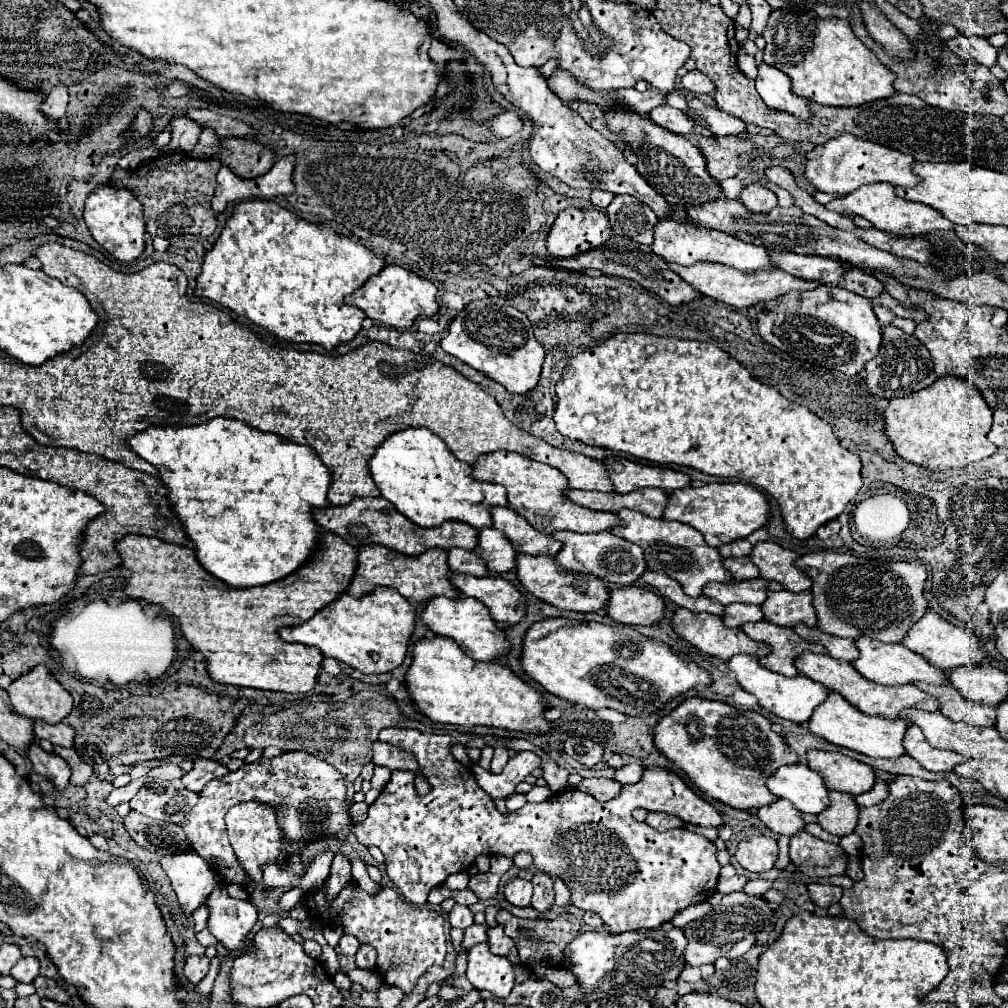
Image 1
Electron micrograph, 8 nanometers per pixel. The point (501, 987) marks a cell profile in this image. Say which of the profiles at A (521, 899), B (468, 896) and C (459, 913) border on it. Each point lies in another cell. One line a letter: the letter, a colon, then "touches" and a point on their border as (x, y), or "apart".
A: apart
B: apart
C: apart

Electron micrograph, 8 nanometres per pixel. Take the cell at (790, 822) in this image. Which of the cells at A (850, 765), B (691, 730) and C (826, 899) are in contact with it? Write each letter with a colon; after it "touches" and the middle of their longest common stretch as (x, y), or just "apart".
A: apart
B: touches (767, 803)
C: apart

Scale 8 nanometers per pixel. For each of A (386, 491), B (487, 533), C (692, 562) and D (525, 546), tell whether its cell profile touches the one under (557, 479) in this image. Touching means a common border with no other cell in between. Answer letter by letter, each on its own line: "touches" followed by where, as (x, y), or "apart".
A: touches (491, 482)
B: apart
C: touches (615, 523)
D: touches (529, 522)

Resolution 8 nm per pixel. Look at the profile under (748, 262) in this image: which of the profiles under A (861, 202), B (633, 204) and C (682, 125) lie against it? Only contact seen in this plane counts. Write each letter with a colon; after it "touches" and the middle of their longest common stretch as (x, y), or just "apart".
A: apart
B: touches (653, 232)
C: apart

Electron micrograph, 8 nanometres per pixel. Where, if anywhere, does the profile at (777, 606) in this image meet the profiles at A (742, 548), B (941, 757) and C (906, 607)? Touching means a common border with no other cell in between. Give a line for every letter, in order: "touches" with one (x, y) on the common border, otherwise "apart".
A: apart
B: apart
C: touches (813, 606)

